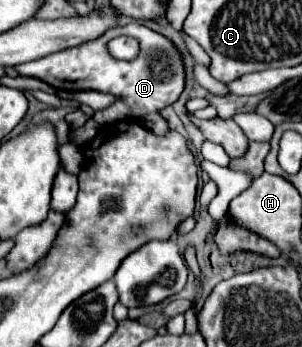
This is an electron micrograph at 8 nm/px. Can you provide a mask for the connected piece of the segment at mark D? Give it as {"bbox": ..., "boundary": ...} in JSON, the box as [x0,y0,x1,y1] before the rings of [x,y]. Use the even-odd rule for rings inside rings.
{"bbox":[16,23,184,125],"boundary":[[[128,23],[126,27],[114,27],[108,29],[106,35],[96,37],[88,43],[68,47],[64,51],[50,53],[42,59],[28,61],[16,67],[20,75],[30,75],[38,77],[40,81],[46,81],[48,85],[64,91],[84,91],[84,89],[94,89],[94,91],[104,91],[112,93],[118,100],[102,111],[96,111],[93,119],[100,125],[110,125],[117,121],[136,119],[152,113],[152,111],[162,111],[164,107],[172,105],[178,95],[184,89],[184,67],[180,53],[174,49],[174,45],[154,33],[152,29],[138,25],[138,23]],[[118,35],[130,35],[140,39],[140,55],[134,61],[116,61],[108,55],[106,43]]]}

